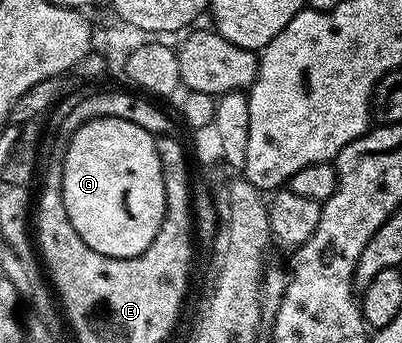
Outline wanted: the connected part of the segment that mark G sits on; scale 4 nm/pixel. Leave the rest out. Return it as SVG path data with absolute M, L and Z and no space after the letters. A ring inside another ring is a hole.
M117 117L90 119L72 134L64 153L65 209L69 213L69 221L73 221L73 229L77 229L81 241L85 241L89 249L105 257L132 259L145 253L153 237L157 237L163 216L167 214L167 183L161 173L155 141L156 136L141 129L141 125L133 125L133 121L121 121Z

